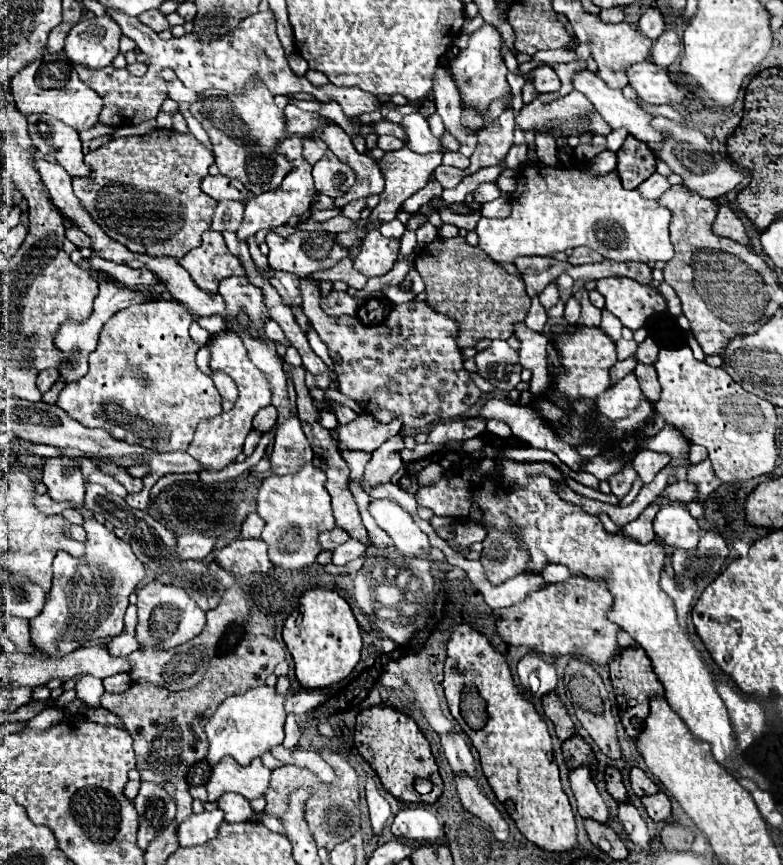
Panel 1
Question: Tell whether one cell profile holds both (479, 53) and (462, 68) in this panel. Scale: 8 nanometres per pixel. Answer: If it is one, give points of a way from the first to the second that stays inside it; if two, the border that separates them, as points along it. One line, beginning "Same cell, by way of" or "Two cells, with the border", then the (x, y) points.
Same cell, by way of (462, 66)

